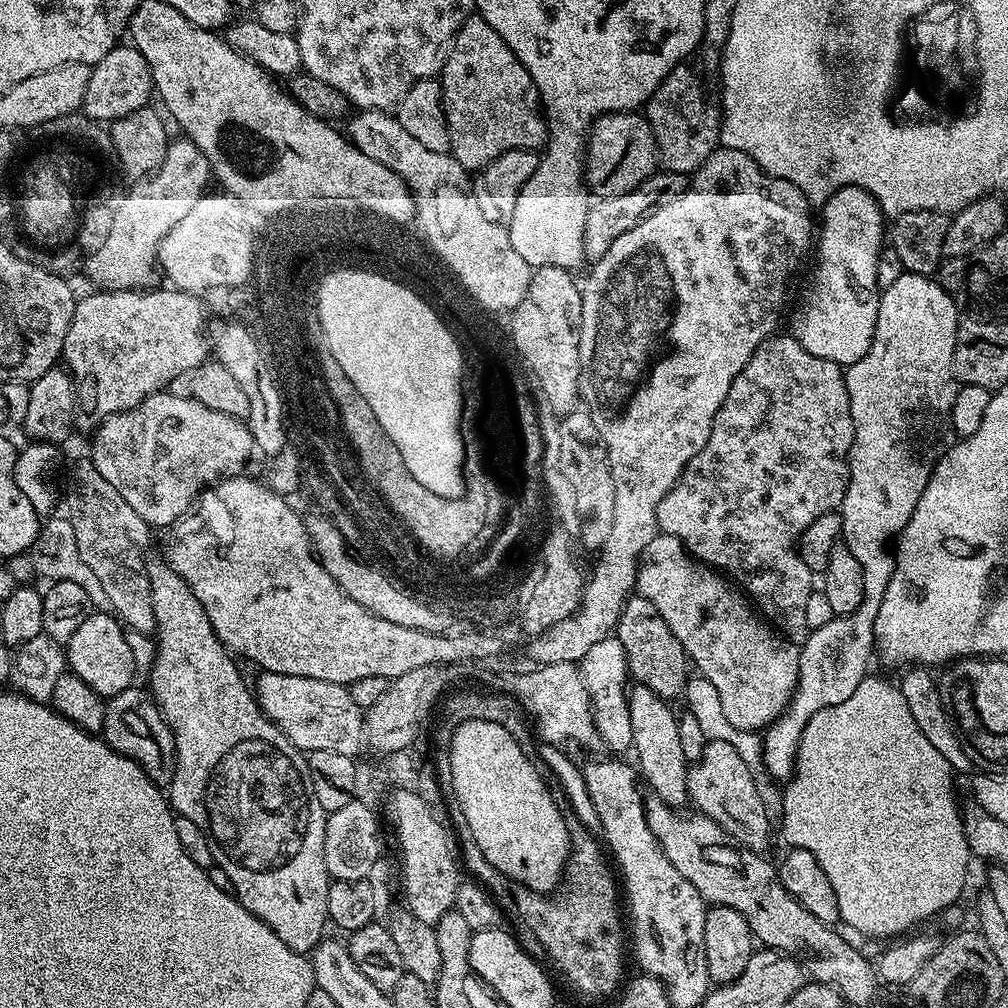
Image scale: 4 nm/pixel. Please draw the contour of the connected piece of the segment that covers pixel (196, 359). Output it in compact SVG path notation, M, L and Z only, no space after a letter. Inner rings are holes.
M167 286L126 292L92 290L89 296L81 295L76 301L74 318L70 318L70 330L66 330L62 357L76 381L79 427L95 429L108 416L129 412L146 397L165 391L175 376L183 377L201 367L210 356L210 336L206 324L204 328L204 318L206 312L202 306L187 296L173 295Z

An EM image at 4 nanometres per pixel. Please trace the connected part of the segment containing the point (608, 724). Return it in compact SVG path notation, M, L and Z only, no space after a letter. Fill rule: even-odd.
M615 635L607 636L602 642L596 643L579 661L578 667L584 673L584 685L588 697L592 700L592 717L600 735L603 747L613 748L613 753L624 754L632 748L634 730L630 727L630 673L628 658L622 642Z

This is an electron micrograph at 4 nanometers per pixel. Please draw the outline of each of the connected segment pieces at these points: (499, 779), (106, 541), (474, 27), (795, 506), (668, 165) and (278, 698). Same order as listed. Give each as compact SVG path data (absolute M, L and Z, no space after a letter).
M468 720L465 724L457 726L452 731L452 734L450 771L453 775L453 786L458 794L458 806L462 806L464 821L466 822L466 826L470 826L470 834L474 834L474 842L478 846L478 850L482 850L486 862L490 862L490 866L495 868L501 877L509 876L513 880L511 882L513 885L526 888L533 894L555 893L561 887L564 870L568 867L570 841L568 839L568 827L564 821L564 815L558 810L558 806L554 802L554 798L550 794L546 782L540 777L538 770L530 762L530 758L526 758L526 754L522 754L522 746L518 746L518 742L510 734L510 730L506 730L501 724L491 724L486 720Z
M91 459L78 461L72 472L68 516L72 519L69 521L74 538L78 538L78 554L86 558L86 566L90 566L98 582L102 582L102 590L106 590L111 611L133 633L155 633L154 598L150 594L148 577L150 525L138 518L138 513L126 503L126 498L122 498L122 494L118 494L118 490L114 490L114 486L110 486L102 474L98 474Z
M479 14L465 20L438 73L444 96L444 113L452 143L450 155L462 167L479 170L510 150L540 150L548 138L548 122L540 106L534 78L518 62L514 50L502 42L502 34Z
M780 335L763 340L752 351L742 374L734 378L730 394L726 394L726 402L722 402L714 418L706 446L694 454L679 482L658 502L656 527L663 535L678 538L689 556L731 577L773 629L801 645L810 631L806 626L806 602L814 590L814 573L800 557L800 535L814 518L839 509L844 500L854 418L850 414L845 369L810 354L795 336Z
M683 63L666 74L647 102L646 115L656 139L659 163L667 171L692 174L704 165L706 158L710 158L720 144L722 112L708 101L699 74L688 67Z
M261 671L260 677L254 680L254 695L272 723L282 730L282 734L290 743L307 754L314 750L335 750L338 754L359 757L360 747L366 744L366 712L350 698L347 687L334 682L322 682L318 678L298 678L290 674L274 674L273 672Z

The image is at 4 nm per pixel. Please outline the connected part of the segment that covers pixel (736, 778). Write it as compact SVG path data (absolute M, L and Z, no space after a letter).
M709 740L704 745L704 757L689 767L688 794L691 803L703 816L709 816L714 822L718 822L722 830L738 838L742 846L763 853L772 832L774 836L774 824L768 819L762 794L758 794L757 779L750 770L750 766L742 762L738 750L730 746L730 742Z

